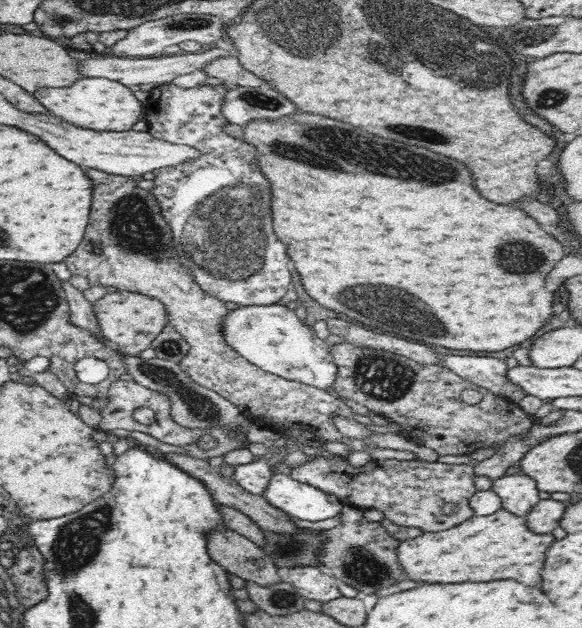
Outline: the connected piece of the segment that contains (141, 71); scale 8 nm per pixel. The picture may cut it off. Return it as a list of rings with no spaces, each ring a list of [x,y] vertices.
[[[210,48],[202,54],[184,54],[182,56],[160,56],[158,58],[88,58],[78,64],[78,71],[82,76],[107,78],[122,83],[124,86],[132,86],[132,84],[152,84],[162,85],[171,83],[174,78],[182,76],[182,74],[190,74],[194,70],[202,69],[204,64],[208,64],[221,57],[231,56],[230,49],[221,50],[220,48]]]

